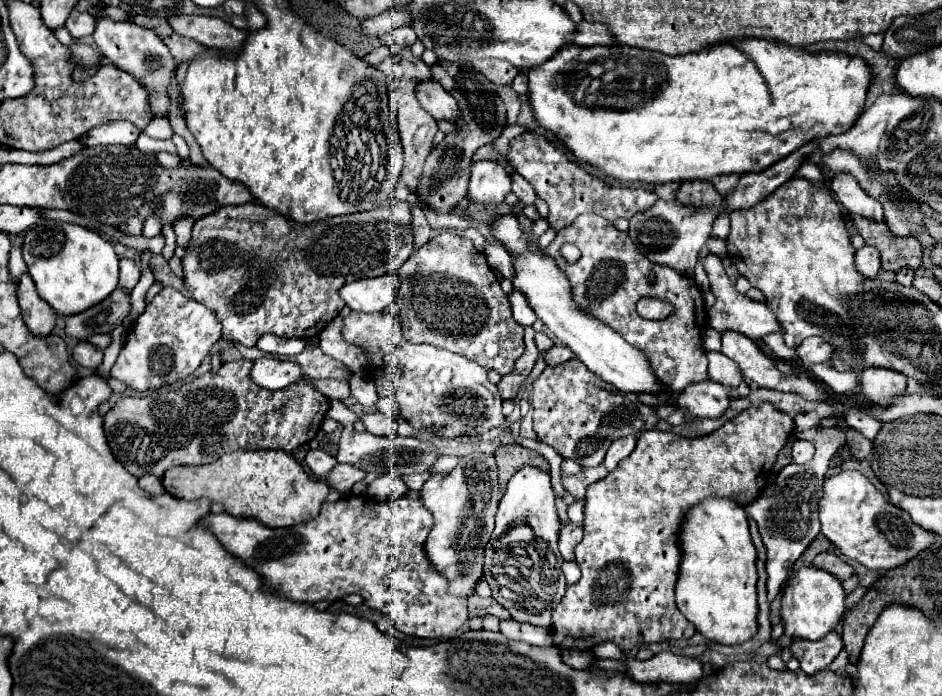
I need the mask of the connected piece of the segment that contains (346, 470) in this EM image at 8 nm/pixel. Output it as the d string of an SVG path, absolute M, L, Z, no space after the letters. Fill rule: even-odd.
M336 464L334 468L332 468L332 472L328 472L328 476L326 476L326 484L332 488L332 490L336 490L338 494L346 494L346 492L350 492L350 488L358 482L358 480L362 480L366 474L360 470L360 468L352 468L352 466L348 466L348 464Z

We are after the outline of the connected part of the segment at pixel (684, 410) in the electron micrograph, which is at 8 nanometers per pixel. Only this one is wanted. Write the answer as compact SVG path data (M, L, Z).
M708 380L704 384L692 384L688 392L677 396L677 402L679 408L666 419L673 426L684 424L688 415L720 418L730 406L730 394L726 386Z

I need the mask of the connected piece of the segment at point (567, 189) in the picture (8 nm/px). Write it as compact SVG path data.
M524 132L524 134L516 136L510 142L506 160L514 166L514 170L524 180L530 182L530 186L536 190L536 194L550 206L548 222L550 222L550 228L554 228L554 230L566 228L582 212L594 212L610 222L616 218L630 220L636 212L650 208L658 200L656 192L652 192L652 190L628 188L628 186L614 188L614 186L606 184L604 180L588 174L576 162L568 160L568 156L562 150L558 150L546 136L536 134L536 132Z

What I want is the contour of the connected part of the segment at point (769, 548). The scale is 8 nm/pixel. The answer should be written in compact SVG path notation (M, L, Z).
M810 428L804 432L794 432L788 442L807 440L816 446L816 454L806 464L788 464L776 476L776 488L772 496L758 496L758 500L746 506L746 514L752 516L758 524L762 542L766 546L766 590L768 602L772 602L782 588L782 582L788 578L788 570L808 548L808 544L820 534L820 522L816 516L816 500L820 500L820 488L824 484L824 474L830 468L830 458L846 442L846 434L840 428Z

